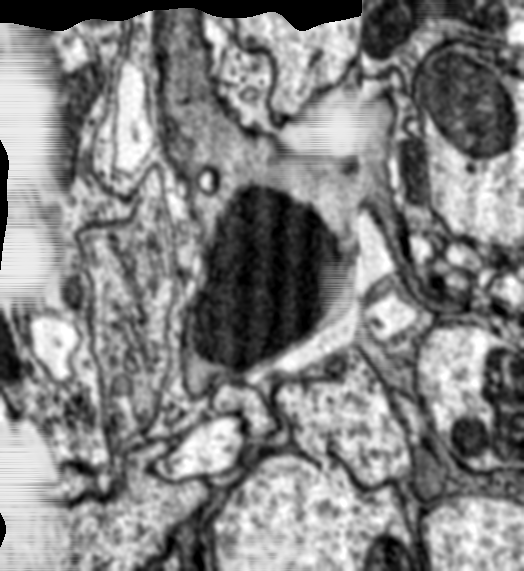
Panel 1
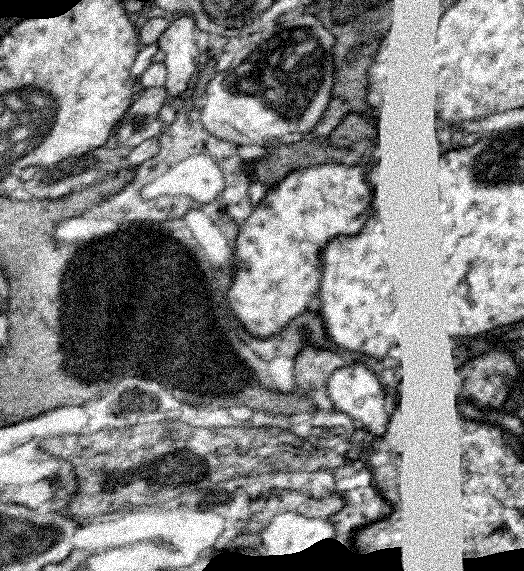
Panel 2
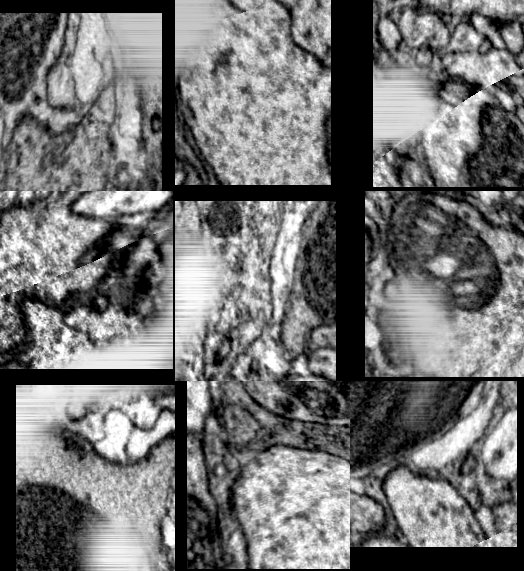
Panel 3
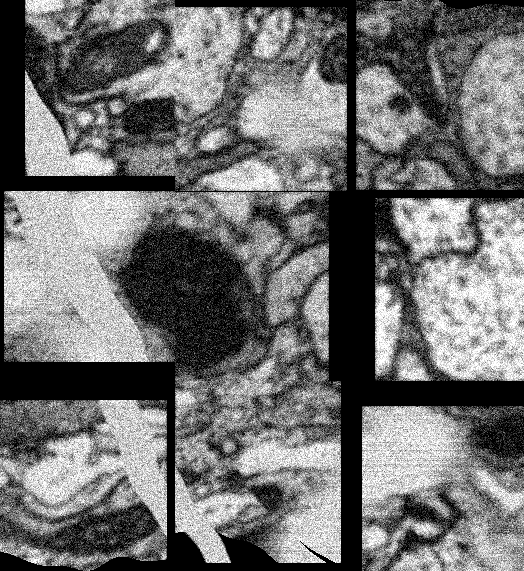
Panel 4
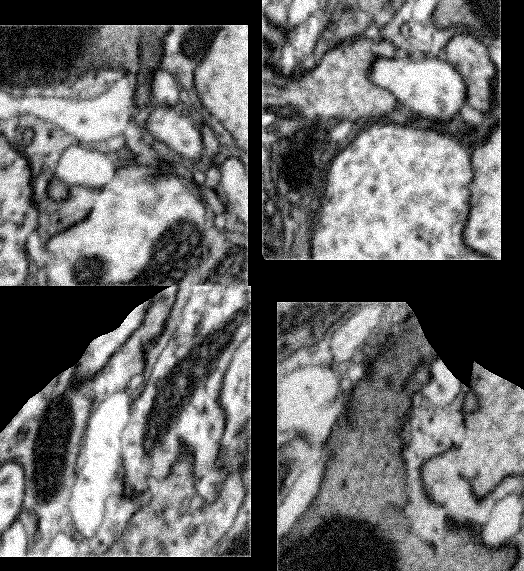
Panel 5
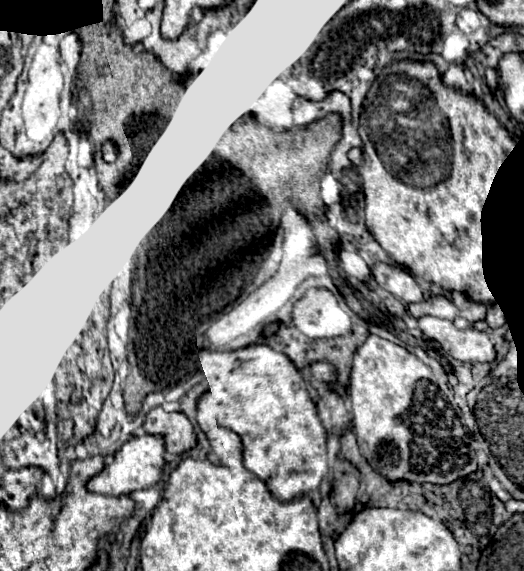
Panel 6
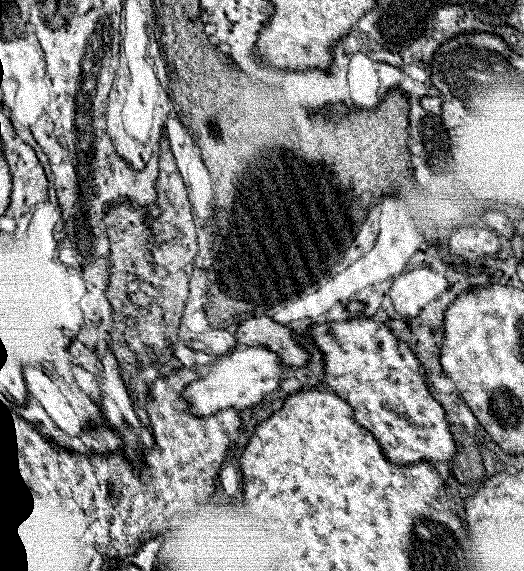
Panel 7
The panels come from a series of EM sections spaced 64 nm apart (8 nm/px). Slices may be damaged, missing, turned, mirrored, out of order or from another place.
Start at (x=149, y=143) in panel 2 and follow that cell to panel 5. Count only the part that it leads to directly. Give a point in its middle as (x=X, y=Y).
(x=165, y=91)

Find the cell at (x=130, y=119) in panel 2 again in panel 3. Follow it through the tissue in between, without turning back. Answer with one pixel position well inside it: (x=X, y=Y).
(x=420, y=30)

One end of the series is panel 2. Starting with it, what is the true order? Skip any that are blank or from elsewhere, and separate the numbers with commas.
2, 3, 6, 1, 7, 5, 4

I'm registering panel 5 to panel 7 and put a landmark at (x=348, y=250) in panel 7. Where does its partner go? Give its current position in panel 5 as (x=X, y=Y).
(x=70, y=82)

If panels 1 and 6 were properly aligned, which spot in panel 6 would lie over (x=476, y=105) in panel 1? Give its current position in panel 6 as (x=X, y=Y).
(x=415, y=134)

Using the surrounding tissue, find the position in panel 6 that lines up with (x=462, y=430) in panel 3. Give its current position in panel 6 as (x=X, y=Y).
(x=265, y=294)

